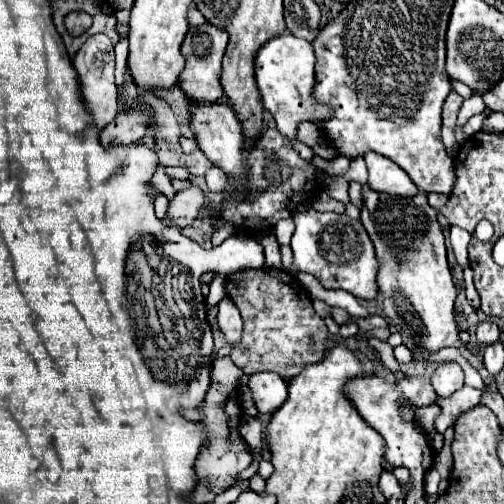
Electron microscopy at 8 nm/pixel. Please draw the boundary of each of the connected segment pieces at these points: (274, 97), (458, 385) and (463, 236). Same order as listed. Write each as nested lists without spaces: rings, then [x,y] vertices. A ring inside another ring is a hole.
[[[290,31],[266,41],[256,53],[254,73],[264,107],[274,115],[278,131],[290,141],[296,135],[296,125],[300,121],[330,117],[330,109],[310,97],[314,87],[314,49],[308,41],[290,35]]]
[[[446,361],[432,373],[430,383],[432,383],[436,395],[446,399],[464,387],[464,371],[456,361]]]
[[[450,227],[450,243],[456,255],[456,261],[466,269],[468,267],[468,245],[472,235],[460,227]]]

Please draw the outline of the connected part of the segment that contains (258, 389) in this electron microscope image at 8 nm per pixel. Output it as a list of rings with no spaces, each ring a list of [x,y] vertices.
[[[254,373],[248,385],[260,413],[274,413],[288,399],[286,381],[278,373]]]

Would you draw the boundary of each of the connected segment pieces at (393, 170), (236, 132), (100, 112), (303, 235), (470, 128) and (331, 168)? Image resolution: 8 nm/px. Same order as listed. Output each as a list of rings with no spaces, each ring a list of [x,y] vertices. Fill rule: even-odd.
[[[368,151],[364,159],[368,165],[368,173],[370,173],[368,187],[372,187],[372,191],[386,193],[386,195],[398,195],[398,197],[412,197],[418,193],[418,187],[404,173],[404,169],[400,169],[388,157]]]
[[[190,101],[190,111],[192,111],[192,131],[198,139],[198,147],[202,149],[202,153],[216,165],[220,167],[236,187],[242,187],[246,183],[246,163],[242,157],[242,127],[240,121],[236,119],[236,115],[232,113],[232,109],[228,105],[198,105],[194,101]]]
[[[92,35],[86,39],[86,43],[80,47],[80,51],[72,59],[78,75],[80,75],[80,85],[82,85],[82,97],[88,105],[88,109],[94,113],[96,125],[102,129],[108,125],[116,111],[118,111],[118,87],[114,83],[114,45],[112,41],[104,35]]]
[[[312,207],[292,213],[296,225],[290,247],[294,253],[294,269],[314,275],[326,289],[344,289],[354,297],[374,299],[378,261],[368,233],[360,221],[352,221],[348,215],[320,213]]]
[[[480,113],[480,115],[474,115],[472,119],[468,119],[468,121],[462,125],[462,133],[464,133],[466,137],[472,137],[476,131],[480,131],[480,129],[482,129],[482,125],[484,125],[484,119],[486,119],[486,115],[484,115],[484,113]]]
[[[339,155],[338,158],[336,157],[331,161],[324,160],[318,156],[314,156],[312,160],[318,169],[336,176],[344,175],[350,165],[350,159],[344,157],[344,155]]]

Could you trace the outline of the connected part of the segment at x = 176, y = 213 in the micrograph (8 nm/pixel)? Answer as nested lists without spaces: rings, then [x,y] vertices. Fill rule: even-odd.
[[[188,187],[184,191],[178,191],[176,197],[168,205],[168,225],[176,227],[188,227],[198,217],[200,209],[206,205],[206,195],[200,187]]]

